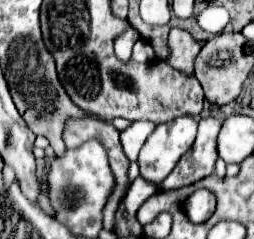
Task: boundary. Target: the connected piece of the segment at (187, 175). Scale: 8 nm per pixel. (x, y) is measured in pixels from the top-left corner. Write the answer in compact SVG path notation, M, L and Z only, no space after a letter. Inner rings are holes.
M215 116L201 118L199 134L197 134L193 148L181 158L175 170L165 178L165 182L161 184L161 190L183 188L215 172L215 162L219 158L217 156L217 132L221 130L221 124L223 120Z

